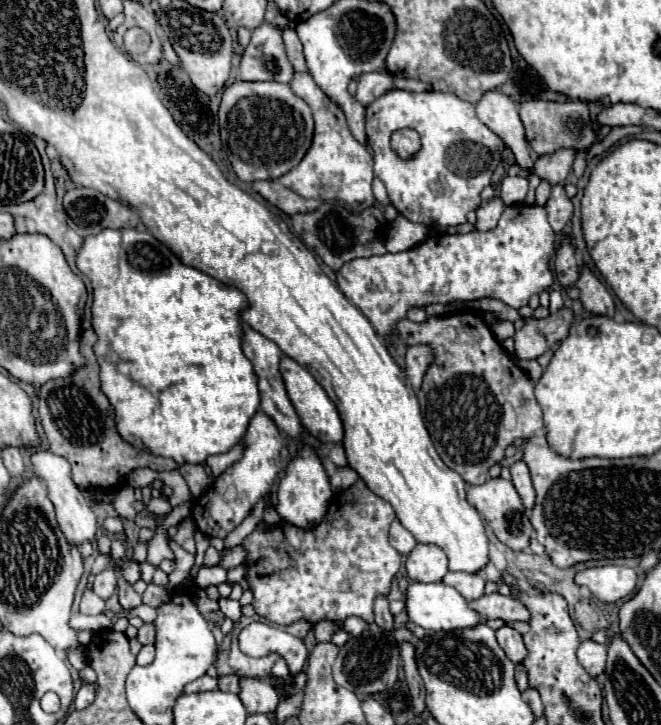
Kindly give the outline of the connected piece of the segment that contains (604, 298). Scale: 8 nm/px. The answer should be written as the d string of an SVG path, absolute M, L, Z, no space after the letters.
M586 265L580 267L580 277L576 281L576 287L580 289L580 301L586 311L596 315L606 315L606 317L614 315L612 295Z

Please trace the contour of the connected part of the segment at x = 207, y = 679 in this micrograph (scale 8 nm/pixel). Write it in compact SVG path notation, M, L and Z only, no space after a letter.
M204 675L196 681L192 681L190 685L186 685L186 693L198 693L198 691L216 691L218 689L218 677L210 677L210 675Z

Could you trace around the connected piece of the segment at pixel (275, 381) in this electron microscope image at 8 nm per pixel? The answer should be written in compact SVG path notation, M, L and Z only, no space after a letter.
M244 327L244 337L242 337L242 349L244 349L244 355L252 361L254 365L254 371L258 375L258 389L260 389L260 411L266 413L280 431L284 431L286 435L290 435L294 441L300 441L302 439L302 423L300 423L300 417L294 409L294 405L290 403L288 399L288 393L286 393L286 387L284 387L284 379L282 379L282 373L280 373L280 359L282 359L282 351L278 349L276 343L272 343L270 339L262 337L258 331L250 329L250 327Z

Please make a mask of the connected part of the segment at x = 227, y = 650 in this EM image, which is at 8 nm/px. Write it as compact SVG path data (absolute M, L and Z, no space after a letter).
M238 629L228 633L224 643L220 645L220 651L216 655L214 667L218 669L218 675L240 675L240 677L256 677L256 679L266 679L270 675L272 665L280 659L280 655L270 653L266 657L254 659L244 653L240 653L236 645L236 635Z

